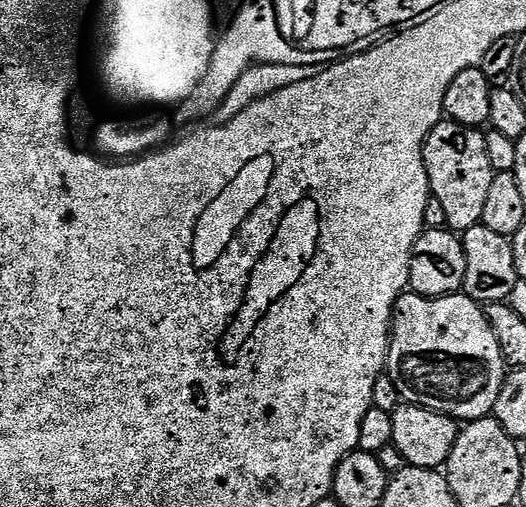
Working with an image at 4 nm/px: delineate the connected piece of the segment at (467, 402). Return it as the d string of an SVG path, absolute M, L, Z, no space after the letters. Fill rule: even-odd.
M404 293L395 303L395 314L389 327L386 374L408 404L424 407L453 419L470 421L486 419L494 412L495 402L503 388L505 364L497 337L487 320L487 312L465 293L427 299L424 295Z

